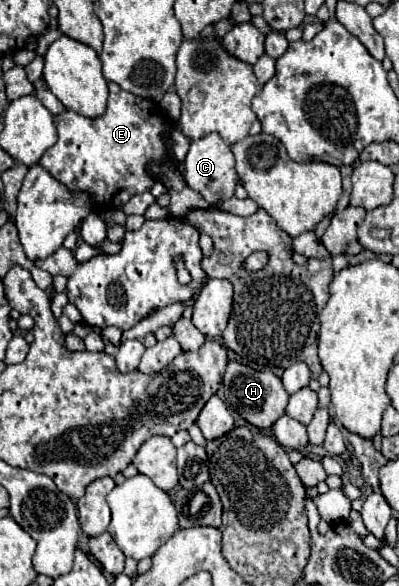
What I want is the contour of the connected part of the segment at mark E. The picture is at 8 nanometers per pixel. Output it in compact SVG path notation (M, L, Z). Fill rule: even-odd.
M109 83L105 115L87 119L73 111L65 111L55 117L55 127L59 133L57 143L43 153L39 163L69 189L91 193L99 209L105 209L107 201L109 209L119 209L133 195L147 191L153 185L153 179L147 175L145 167L153 159L161 161L167 157L169 139L175 141L171 151L175 151L175 167L179 171L183 171L183 159L189 147L189 139L173 121L167 125L167 119L155 101L131 95L115 83Z

